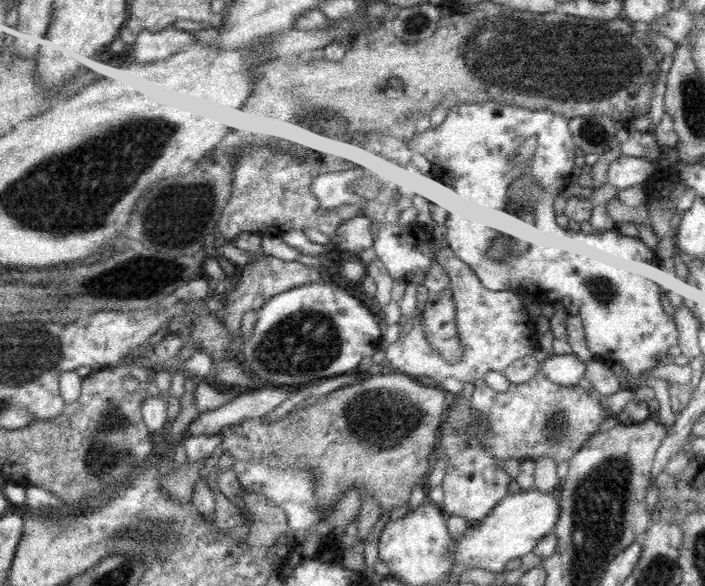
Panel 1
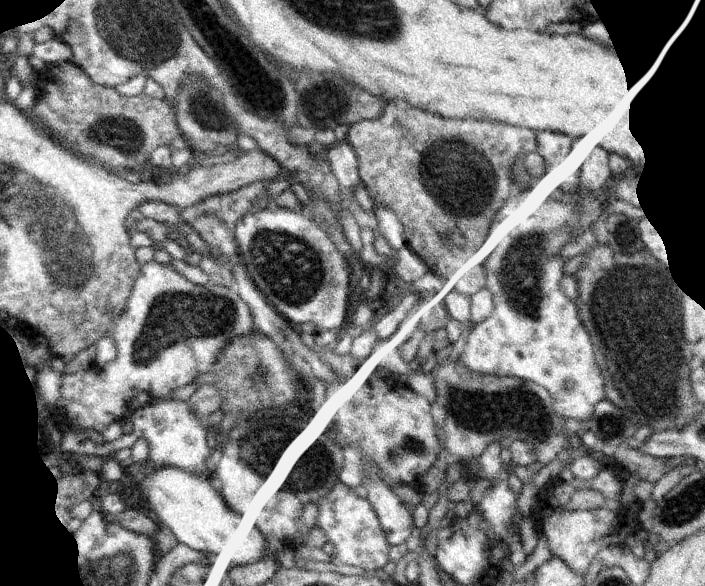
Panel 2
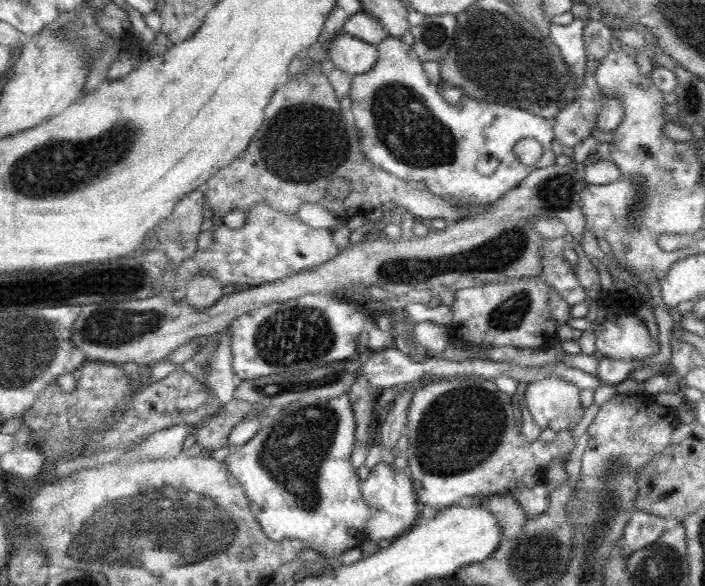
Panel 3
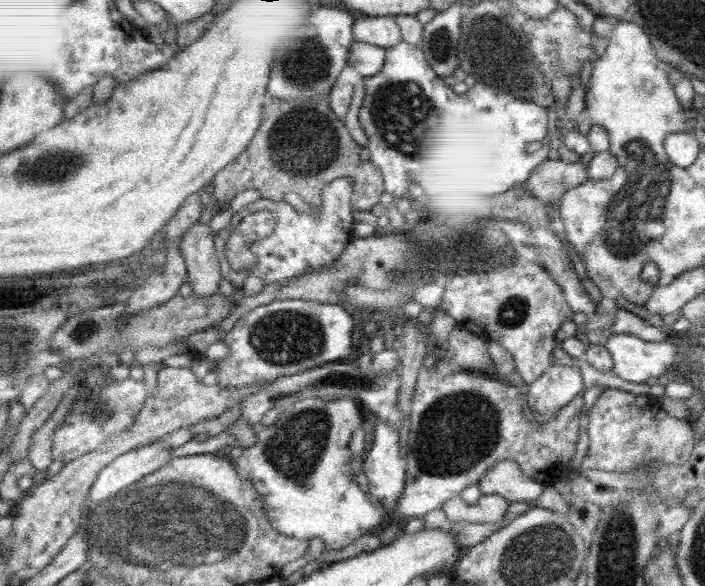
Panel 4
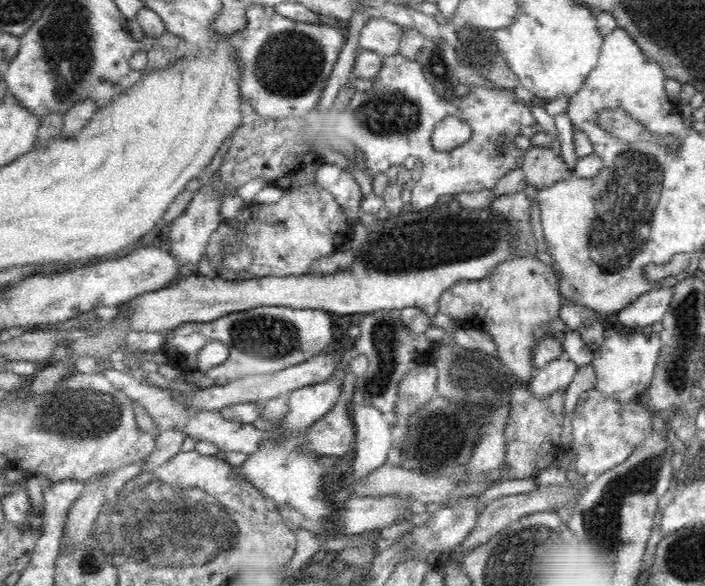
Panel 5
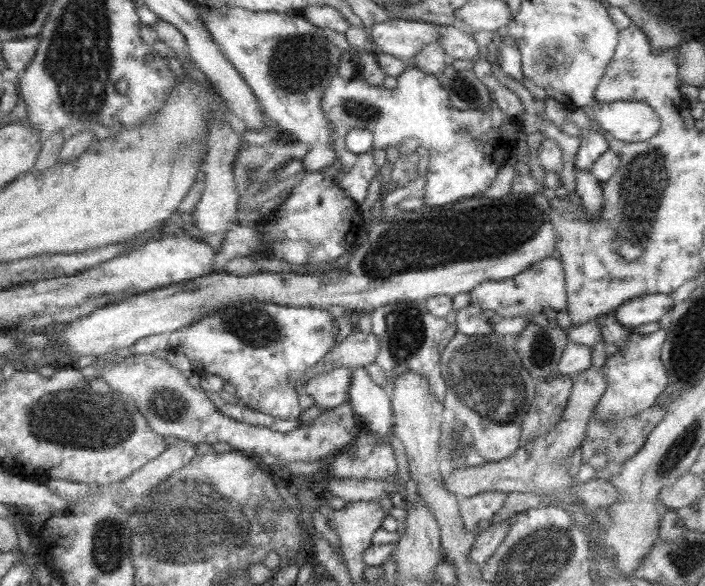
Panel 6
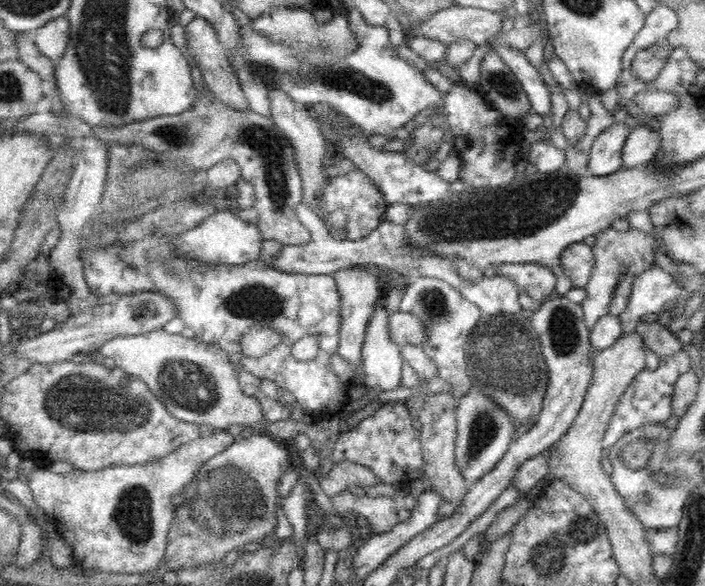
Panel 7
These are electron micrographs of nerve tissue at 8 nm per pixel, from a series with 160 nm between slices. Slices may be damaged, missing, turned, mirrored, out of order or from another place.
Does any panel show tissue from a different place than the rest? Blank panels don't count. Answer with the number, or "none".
none

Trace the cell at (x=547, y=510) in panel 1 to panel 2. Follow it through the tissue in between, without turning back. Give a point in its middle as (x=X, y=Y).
(x=196, y=514)

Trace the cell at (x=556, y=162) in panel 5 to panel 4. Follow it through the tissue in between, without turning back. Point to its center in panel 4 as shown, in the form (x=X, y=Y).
(x=552, y=179)

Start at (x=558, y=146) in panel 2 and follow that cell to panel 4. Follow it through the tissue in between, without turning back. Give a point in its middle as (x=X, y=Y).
(x=366, y=59)

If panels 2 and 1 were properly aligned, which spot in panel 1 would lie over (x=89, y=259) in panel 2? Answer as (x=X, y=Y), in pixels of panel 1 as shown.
(x=197, y=517)

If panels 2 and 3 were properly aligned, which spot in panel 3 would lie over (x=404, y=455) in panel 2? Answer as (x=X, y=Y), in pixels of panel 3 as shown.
(x=511, y=329)

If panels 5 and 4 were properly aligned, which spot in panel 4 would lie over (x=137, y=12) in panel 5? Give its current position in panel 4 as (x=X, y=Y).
(x=149, y=12)

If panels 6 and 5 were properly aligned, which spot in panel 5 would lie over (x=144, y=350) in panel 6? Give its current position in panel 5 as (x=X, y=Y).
(x=131, y=350)

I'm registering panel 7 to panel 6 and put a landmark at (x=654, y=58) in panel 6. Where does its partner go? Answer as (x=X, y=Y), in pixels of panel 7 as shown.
(x=679, y=42)

